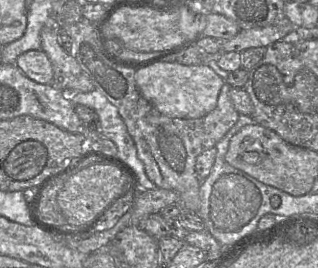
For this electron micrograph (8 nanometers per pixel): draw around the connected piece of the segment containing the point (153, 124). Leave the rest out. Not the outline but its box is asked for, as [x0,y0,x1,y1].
[59,18,240,213]

